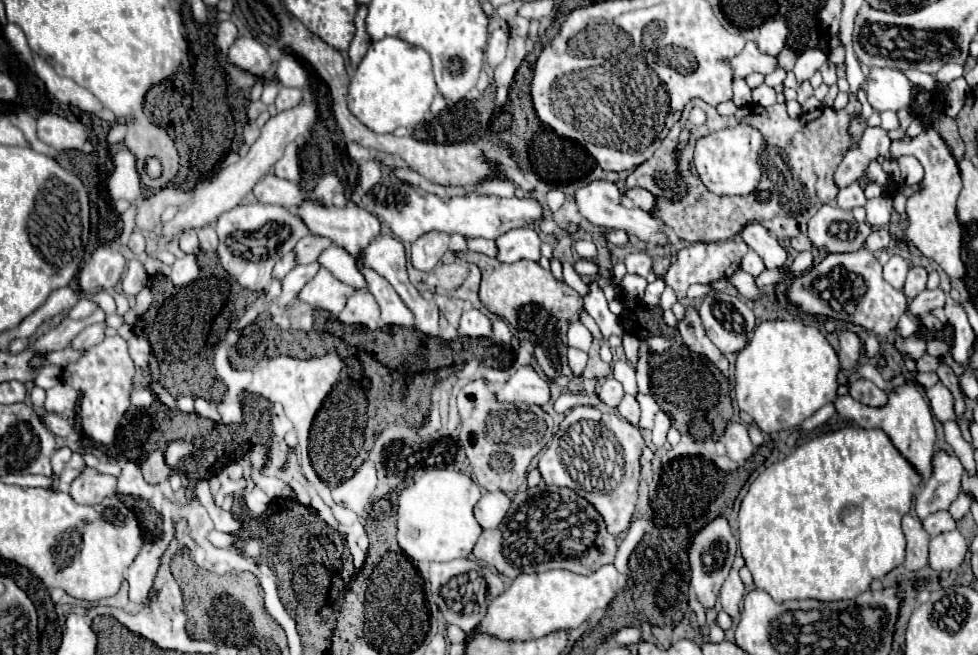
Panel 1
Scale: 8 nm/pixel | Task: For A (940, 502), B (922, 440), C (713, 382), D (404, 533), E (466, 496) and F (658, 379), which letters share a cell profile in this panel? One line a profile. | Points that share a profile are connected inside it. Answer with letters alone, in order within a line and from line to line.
A
B
C F
D E

